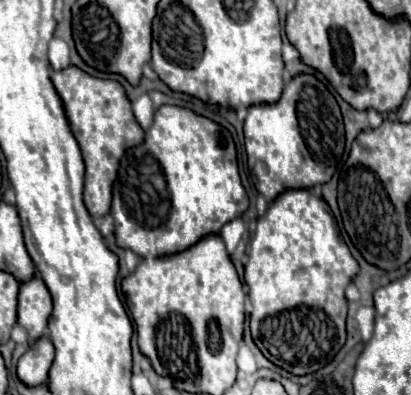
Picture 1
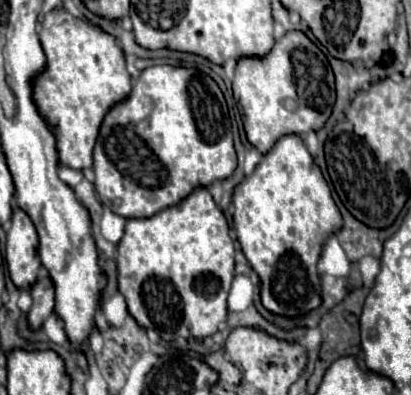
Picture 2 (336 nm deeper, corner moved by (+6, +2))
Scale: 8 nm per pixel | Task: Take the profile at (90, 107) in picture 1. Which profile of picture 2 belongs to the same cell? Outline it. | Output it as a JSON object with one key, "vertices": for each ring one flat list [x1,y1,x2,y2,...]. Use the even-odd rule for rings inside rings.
{"vertices":[[64,8,44,16,40,44,46,54,46,70,34,82,34,100,56,134,60,164,82,172,92,168,92,148,100,124,110,108,128,98,132,78,114,38,82,18,74,18]]}

